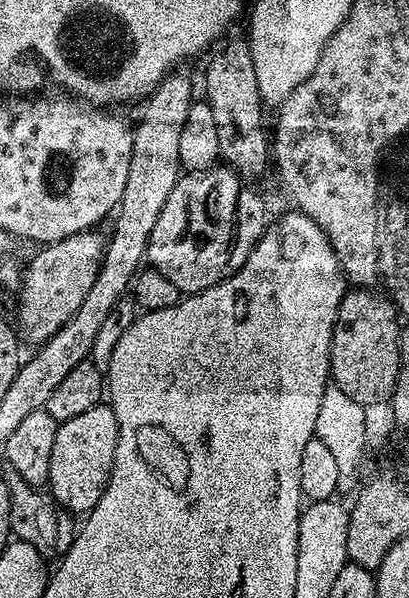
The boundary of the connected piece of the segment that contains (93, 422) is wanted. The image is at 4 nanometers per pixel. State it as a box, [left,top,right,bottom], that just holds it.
[47,403,118,514]

